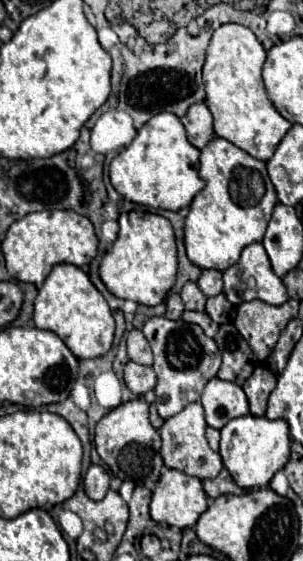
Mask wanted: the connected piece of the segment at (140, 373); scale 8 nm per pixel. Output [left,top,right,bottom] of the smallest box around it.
[124,362,156,396]

